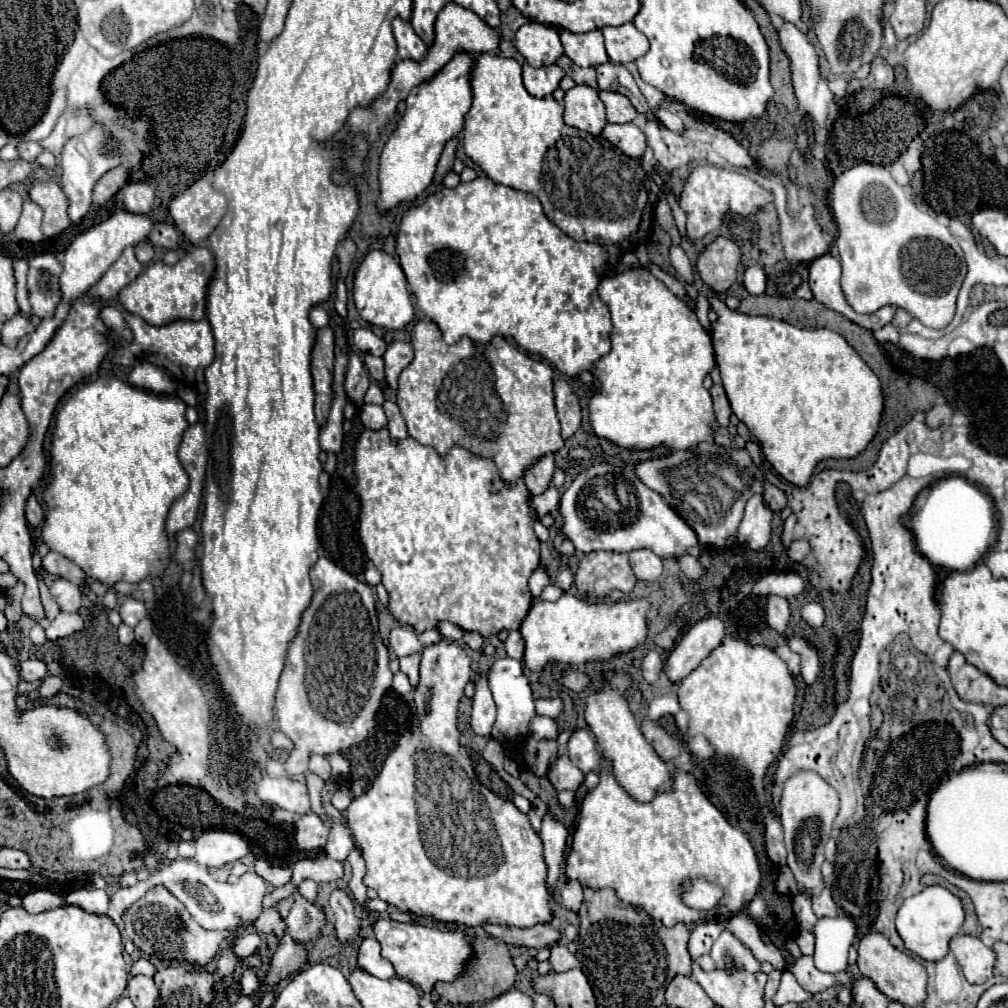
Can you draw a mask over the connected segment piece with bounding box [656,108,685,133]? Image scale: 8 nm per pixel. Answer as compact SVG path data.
M660 108L656 112L658 119L670 130L681 132L685 129L685 125L681 119L673 114L668 108Z

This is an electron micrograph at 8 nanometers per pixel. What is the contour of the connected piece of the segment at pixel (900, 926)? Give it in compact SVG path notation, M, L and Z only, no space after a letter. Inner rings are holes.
M934 885L926 887L914 897L908 897L902 903L896 917L896 931L910 953L918 955L924 961L940 961L948 953L950 939L958 935L958 931L962 929L962 921L964 921L964 909L960 905L960 899L952 895L946 887Z

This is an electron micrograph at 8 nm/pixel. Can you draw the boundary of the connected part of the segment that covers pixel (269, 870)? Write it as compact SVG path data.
M260 859L254 865L254 871L272 887L282 887L286 883L290 883L292 879L292 867L272 867L268 861Z

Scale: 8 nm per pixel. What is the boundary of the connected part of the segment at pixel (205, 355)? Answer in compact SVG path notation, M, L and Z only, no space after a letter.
M126 311L124 319L130 325L134 333L132 343L124 343L122 339L116 343L116 355L114 361L120 365L138 365L142 361L160 365L168 369L180 383L202 383L204 381L204 369L214 361L214 337L210 331L210 325L206 319L202 321L174 321L170 325L154 327L144 323L140 317L130 315Z

